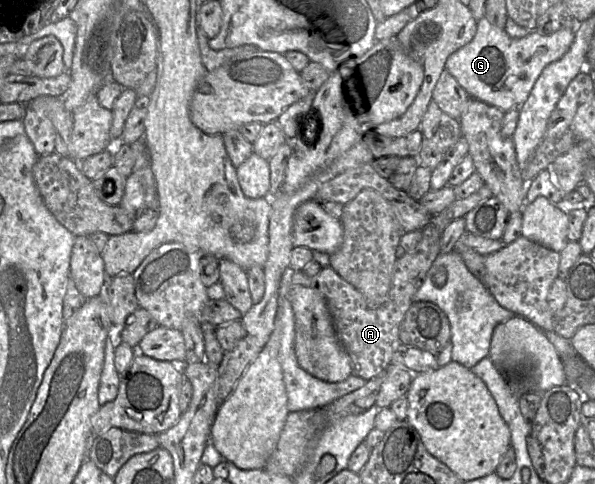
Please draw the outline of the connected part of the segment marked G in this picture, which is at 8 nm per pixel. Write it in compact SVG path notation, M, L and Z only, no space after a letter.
M483 17L477 21L477 29L473 39L447 58L445 69L456 78L470 97L507 112L523 105L542 70L548 64L562 58L571 47L574 38L574 29L560 29L550 34L533 29L523 38L511 38L504 29L492 25L486 17Z

